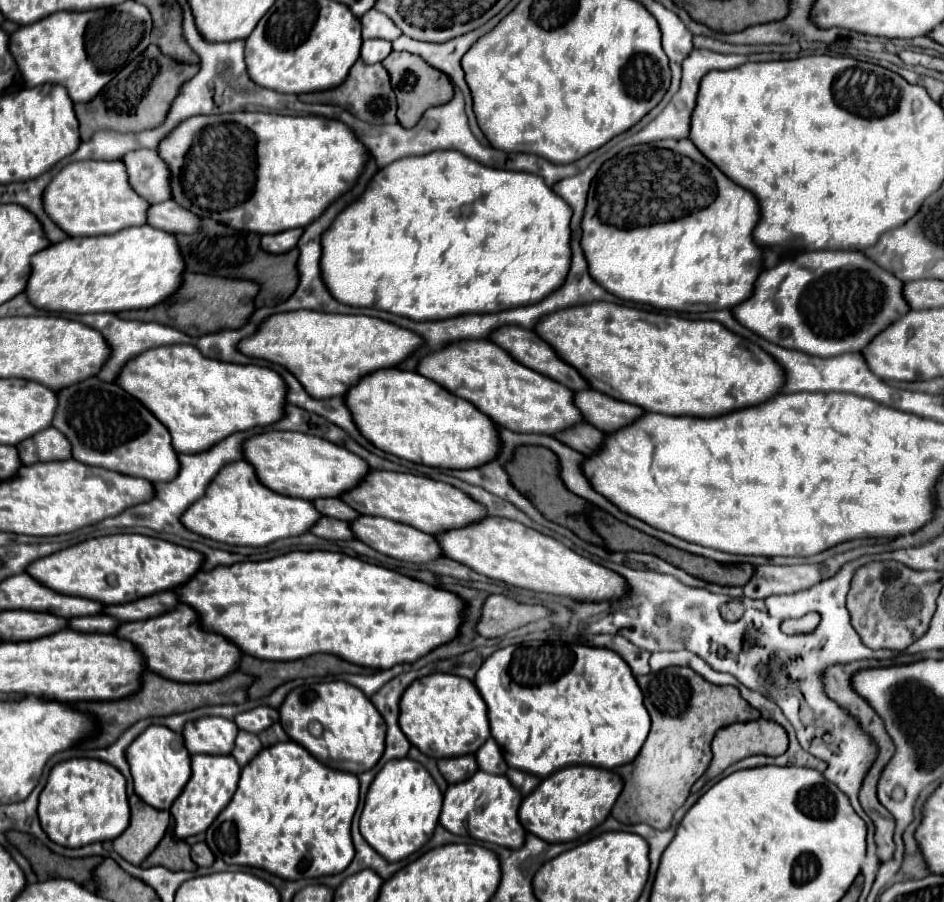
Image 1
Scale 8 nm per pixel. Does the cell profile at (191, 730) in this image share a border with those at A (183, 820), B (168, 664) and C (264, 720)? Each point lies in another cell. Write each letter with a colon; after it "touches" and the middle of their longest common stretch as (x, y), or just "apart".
A: touches (211, 754)
B: apart
C: touches (236, 724)

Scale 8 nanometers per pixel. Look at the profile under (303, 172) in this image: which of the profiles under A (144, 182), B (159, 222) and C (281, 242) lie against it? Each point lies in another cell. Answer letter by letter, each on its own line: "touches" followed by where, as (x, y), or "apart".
A: touches (170, 172)
B: touches (187, 208)
C: touches (282, 230)

